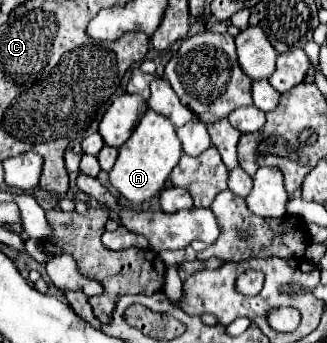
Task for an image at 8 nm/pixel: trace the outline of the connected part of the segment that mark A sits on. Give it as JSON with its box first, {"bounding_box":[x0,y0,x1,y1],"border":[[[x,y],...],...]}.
{"bounding_box":[109,109,181,203],"border":[[[149,109],[139,121],[139,125],[135,127],[129,141],[125,141],[119,147],[117,163],[109,173],[111,185],[131,203],[149,201],[165,187],[165,181],[171,169],[179,163],[179,157],[181,157],[181,143],[175,135],[173,123],[167,117]]]}

